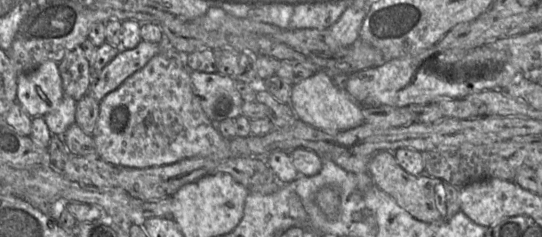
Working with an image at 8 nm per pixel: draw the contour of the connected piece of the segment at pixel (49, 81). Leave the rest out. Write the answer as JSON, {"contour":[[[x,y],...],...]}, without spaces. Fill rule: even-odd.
{"contour":[[[46,60],[18,76],[16,101],[31,118],[54,111],[63,95],[62,80],[55,61]]]}

